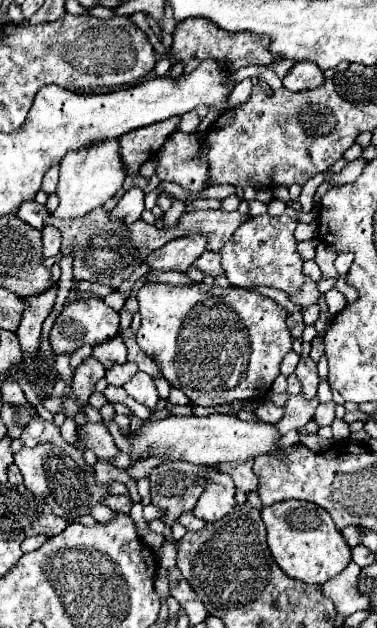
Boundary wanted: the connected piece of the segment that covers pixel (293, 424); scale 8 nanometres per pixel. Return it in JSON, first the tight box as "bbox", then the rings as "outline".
{"bbox":[276,394,318,434],"outline":[[[292,394],[284,406],[282,420],[276,424],[280,428],[280,434],[306,426],[314,416],[316,406],[318,406],[318,398],[306,400],[304,394]]]}

